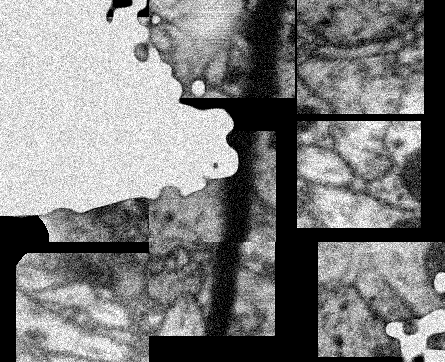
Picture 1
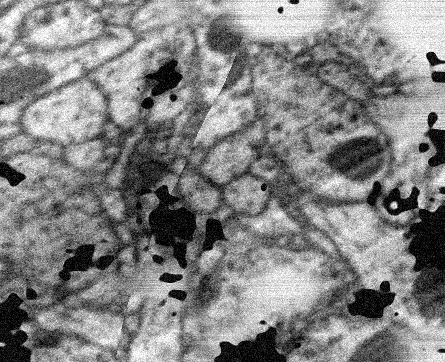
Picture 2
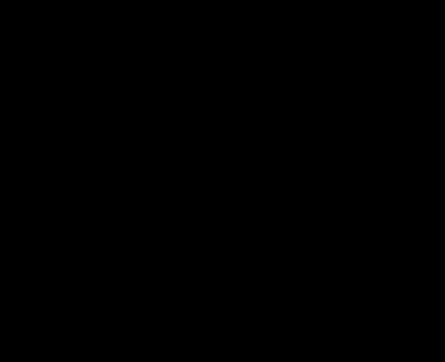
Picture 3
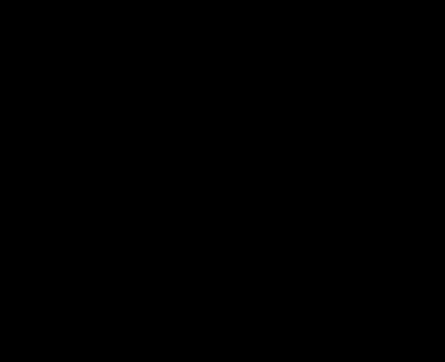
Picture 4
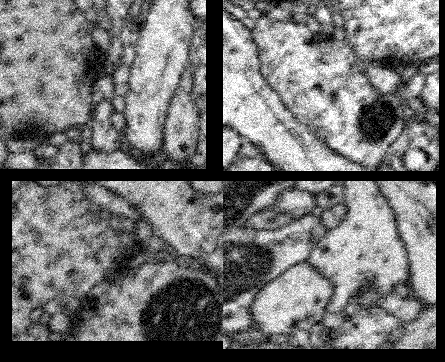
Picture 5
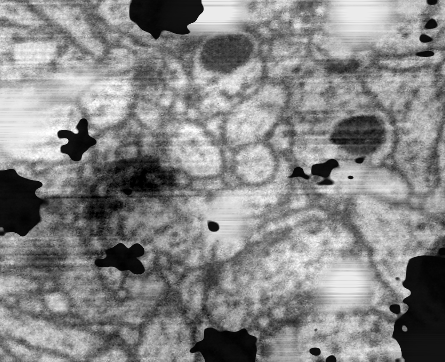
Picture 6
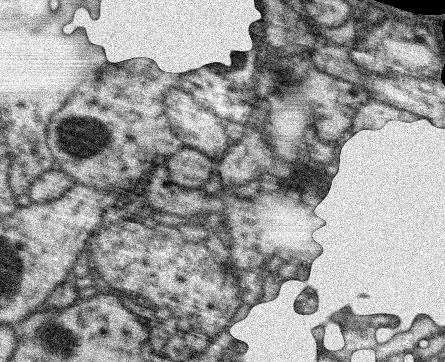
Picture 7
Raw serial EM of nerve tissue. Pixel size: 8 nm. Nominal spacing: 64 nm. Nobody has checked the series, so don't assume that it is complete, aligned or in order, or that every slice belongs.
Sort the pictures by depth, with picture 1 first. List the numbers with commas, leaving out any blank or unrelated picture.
1, 6, 7, 2, 5

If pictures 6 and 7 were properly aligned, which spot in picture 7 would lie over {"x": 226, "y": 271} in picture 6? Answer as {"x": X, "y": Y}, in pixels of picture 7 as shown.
{"x": 218, "y": 271}

